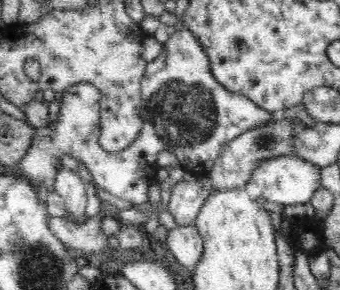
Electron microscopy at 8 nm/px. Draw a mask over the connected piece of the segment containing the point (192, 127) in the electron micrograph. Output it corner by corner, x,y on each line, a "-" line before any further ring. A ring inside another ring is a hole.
189,28
177,29
168,41
163,45
159,55
150,62
146,62
146,71
143,75
138,102
138,115
141,125
138,127
137,136
123,150
109,151
101,146
100,126
100,89
89,82
81,82
69,87
63,94
60,103
60,115
50,127
38,128
37,139
23,160
21,174
28,175
37,183
37,187
46,185
50,191
56,173
55,165
59,164
61,155
70,155
82,160
89,172
95,178
97,186
106,190
119,199
130,203
133,208
145,205
148,202
150,184
162,176
158,169
157,160
163,151
167,151
185,167
191,164
200,164
209,174
212,171
214,161
220,153
225,142
232,141
237,134
243,133
250,126
258,122
269,121
271,112
257,105
244,95
229,91
221,85
213,75
211,62
206,49

